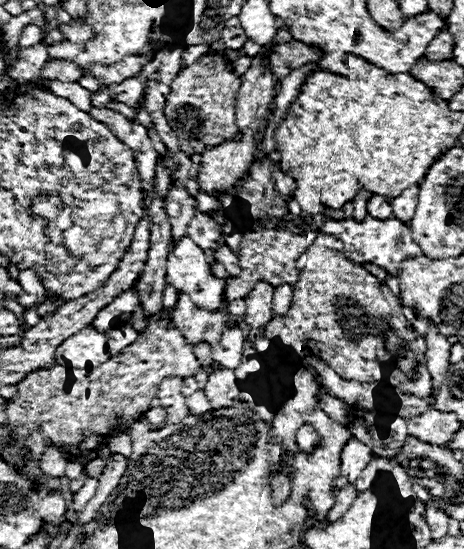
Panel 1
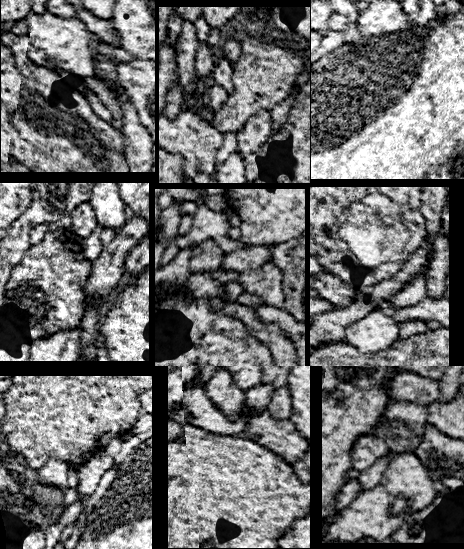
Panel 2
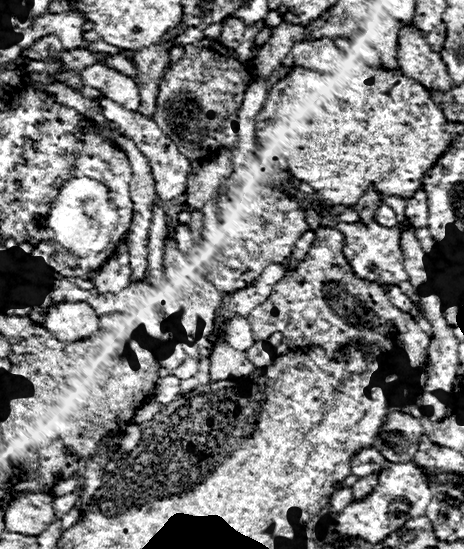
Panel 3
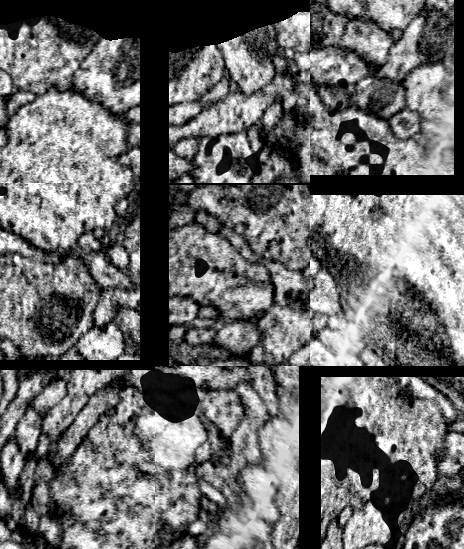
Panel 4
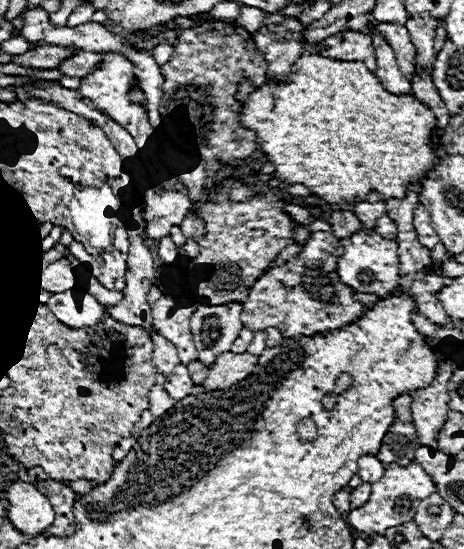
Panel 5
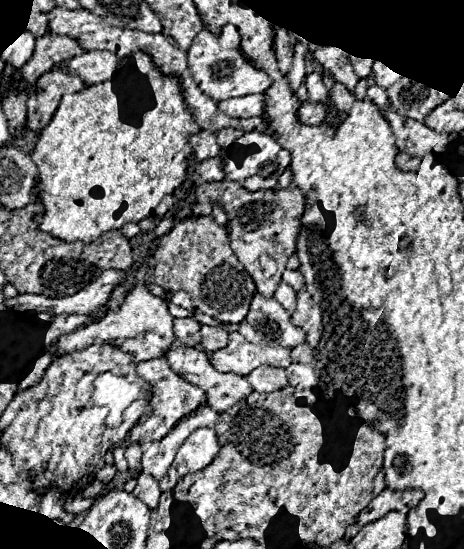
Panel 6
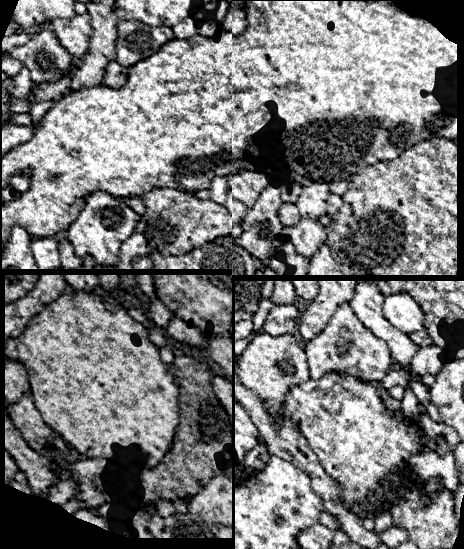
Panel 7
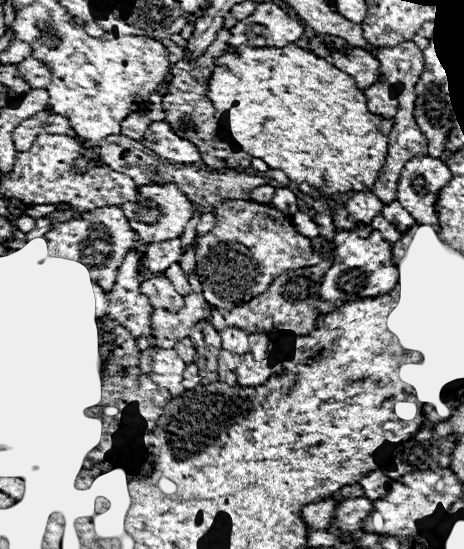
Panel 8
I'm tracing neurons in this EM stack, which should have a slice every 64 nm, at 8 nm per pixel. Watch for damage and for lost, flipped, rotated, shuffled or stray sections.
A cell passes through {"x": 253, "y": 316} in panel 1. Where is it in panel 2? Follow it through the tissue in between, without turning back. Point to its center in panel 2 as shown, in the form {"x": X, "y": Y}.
{"x": 254, "y": 135}

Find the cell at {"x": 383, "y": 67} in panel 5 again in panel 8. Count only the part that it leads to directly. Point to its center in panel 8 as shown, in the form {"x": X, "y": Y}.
{"x": 383, "y": 100}

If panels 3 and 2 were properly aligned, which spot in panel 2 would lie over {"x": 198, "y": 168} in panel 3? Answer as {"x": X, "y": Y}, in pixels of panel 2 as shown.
{"x": 40, "y": 354}

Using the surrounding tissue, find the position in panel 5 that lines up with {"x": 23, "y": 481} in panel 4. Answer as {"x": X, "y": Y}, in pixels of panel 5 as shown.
{"x": 48, "y": 65}

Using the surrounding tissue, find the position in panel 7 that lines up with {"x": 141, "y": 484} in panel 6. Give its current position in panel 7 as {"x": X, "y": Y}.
{"x": 428, "y": 366}

